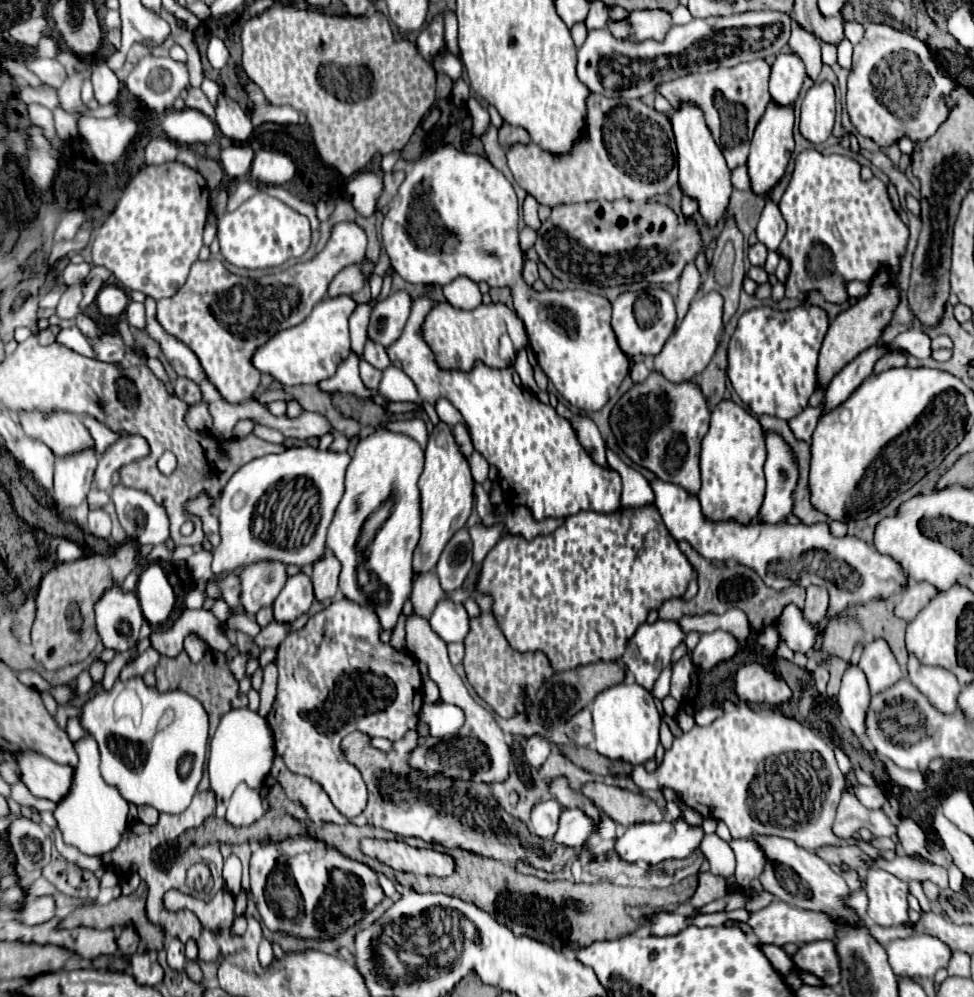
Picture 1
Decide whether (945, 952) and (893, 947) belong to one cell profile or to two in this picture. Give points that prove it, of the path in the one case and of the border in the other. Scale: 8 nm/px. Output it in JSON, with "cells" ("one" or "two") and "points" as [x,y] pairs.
{"cells":"one","points":[[919,951]]}

